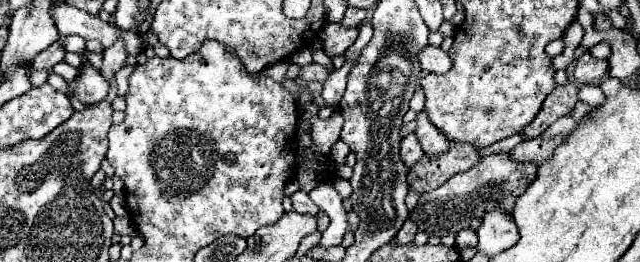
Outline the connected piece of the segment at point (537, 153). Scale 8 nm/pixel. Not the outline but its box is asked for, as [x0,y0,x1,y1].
[511,116,577,164]

